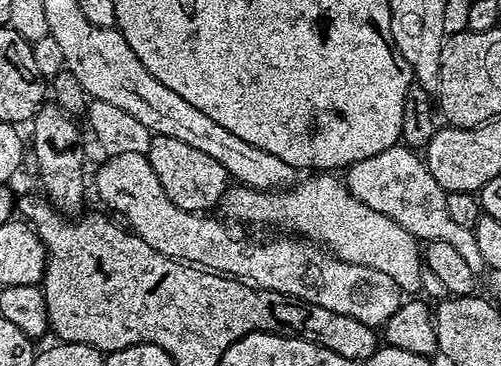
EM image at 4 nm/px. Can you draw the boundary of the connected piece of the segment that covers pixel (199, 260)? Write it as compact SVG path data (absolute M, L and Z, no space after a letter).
M145 154L108 156L105 161L96 172L96 192L100 195L101 202L109 204L113 213L128 217L129 229L141 236L154 250L158 250L158 254L197 268L219 272L221 276L231 276L233 280L242 280L253 288L264 288L267 292L277 292L283 296L314 302L314 306L334 310L334 314L358 318L358 322L377 330L383 329L390 316L400 308L402 293L398 282L382 274L382 270L370 270L370 266L358 266L354 262L340 260L327 248L295 234L251 236L248 233L251 231L239 222L211 220L211 215L182 210L182 206L174 206L166 190L162 190L162 182L158 182L158 174L154 174L154 166L150 166Z

